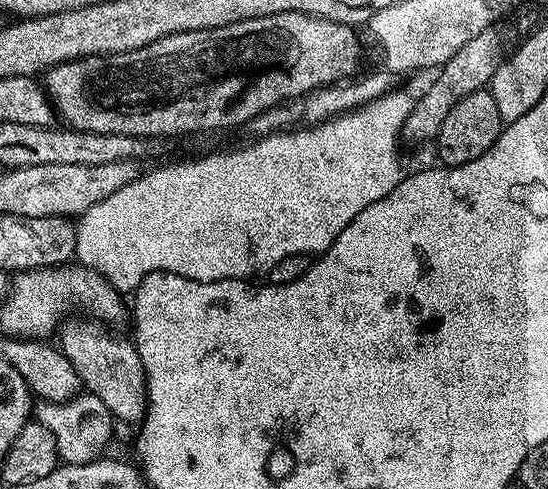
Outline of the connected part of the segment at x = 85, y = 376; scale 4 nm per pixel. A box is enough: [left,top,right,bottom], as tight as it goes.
[58,318,146,423]

